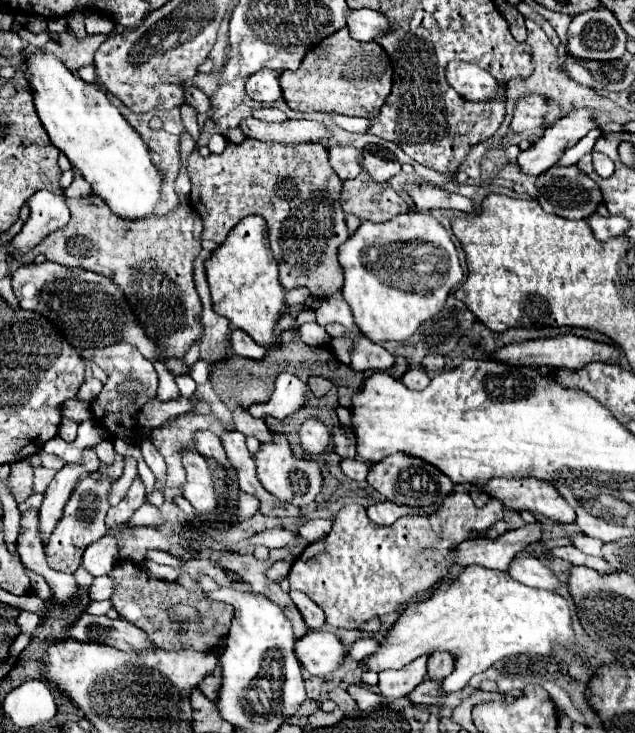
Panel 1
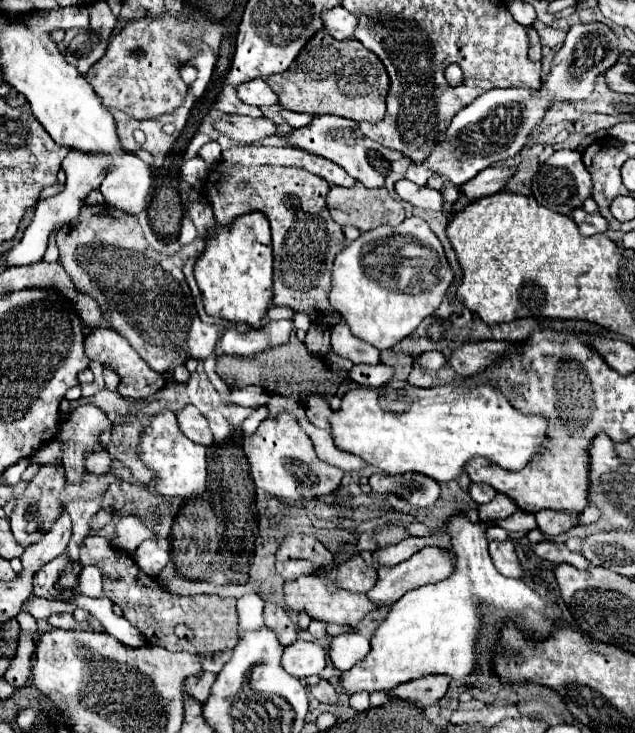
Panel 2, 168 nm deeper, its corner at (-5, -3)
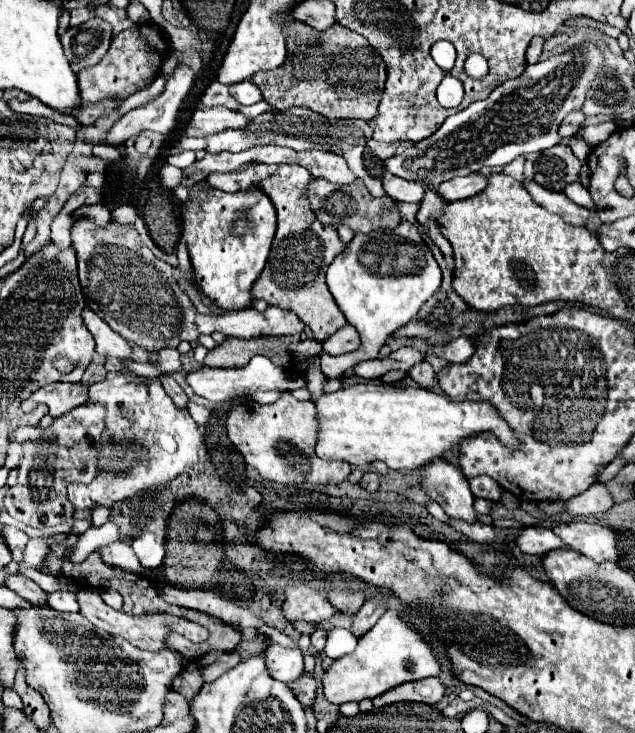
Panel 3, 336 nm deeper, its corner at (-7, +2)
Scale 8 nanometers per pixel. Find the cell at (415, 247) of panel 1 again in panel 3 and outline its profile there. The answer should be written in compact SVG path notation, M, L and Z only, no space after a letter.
M401 222L395 230L377 230L355 234L333 264L327 268L327 286L345 314L347 322L359 332L359 350L331 356L320 354L320 366L327 378L341 378L345 368L353 368L361 360L375 360L385 340L403 324L407 324L441 286L441 270L431 250L421 240L415 224Z

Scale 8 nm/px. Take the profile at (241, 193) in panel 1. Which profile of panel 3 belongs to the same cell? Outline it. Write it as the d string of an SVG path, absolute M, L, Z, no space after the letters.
M281 164L277 174L257 184L273 200L279 222L269 260L263 272L259 274L259 280L255 282L253 298L261 298L267 304L293 310L305 322L305 326L311 328L315 340L323 342L339 328L347 326L343 312L335 304L325 284L325 272L333 258L345 250L345 244L339 240L337 230L333 226L321 224L311 212L309 200L305 196L309 182L311 174L305 168L299 168L295 164Z

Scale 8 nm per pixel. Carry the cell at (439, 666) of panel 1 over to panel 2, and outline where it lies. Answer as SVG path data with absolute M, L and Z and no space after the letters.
M445 675L419 677L417 681L407 681L405 685L397 685L391 691L391 695L417 703L419 707L427 707L427 705L435 705L445 695L449 681L451 677L445 677Z

